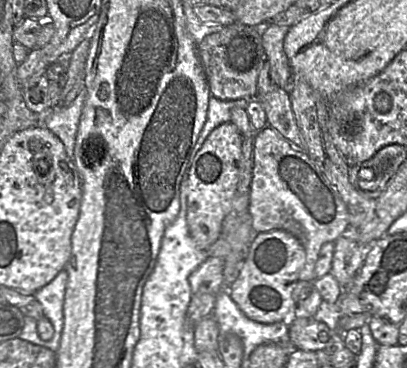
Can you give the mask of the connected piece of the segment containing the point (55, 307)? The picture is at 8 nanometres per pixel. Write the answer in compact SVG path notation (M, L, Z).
M65 269L61 270L54 279L35 292L35 298L43 307L44 316L46 316L56 331L57 344L56 346L47 347L53 352L57 352L61 334L64 325L64 298L68 282L68 273Z

